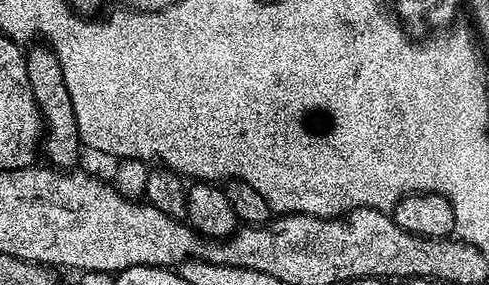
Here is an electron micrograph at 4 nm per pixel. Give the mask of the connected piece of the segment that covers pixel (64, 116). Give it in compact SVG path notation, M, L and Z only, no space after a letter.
M31 45L26 48L25 54L27 56L27 72L29 73L29 89L33 89L33 97L37 101L37 109L41 113L41 117L43 118L43 137L41 140L41 151L45 156L47 154L46 162L50 164L50 166L56 169L71 169L76 166L75 163L79 159L79 151L81 152L81 144L79 142L79 130L77 129L77 113L73 113L73 97L69 97L69 88L65 85L65 73L61 73L61 61L57 61L57 57L55 56L54 51L51 50L50 46L47 45Z

